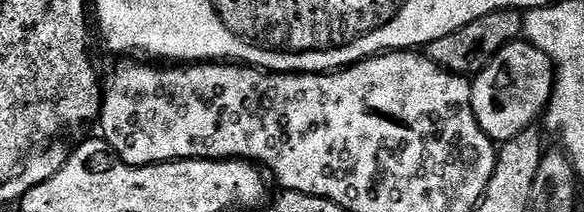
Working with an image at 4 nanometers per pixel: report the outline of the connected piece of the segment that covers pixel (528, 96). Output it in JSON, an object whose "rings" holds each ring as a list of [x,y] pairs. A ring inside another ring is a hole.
{"rings":[[[526,40],[510,42],[505,49],[497,52],[492,62],[483,67],[483,71],[474,75],[471,99],[477,124],[481,124],[492,142],[507,142],[540,121],[554,87],[555,66],[549,56]]]}

